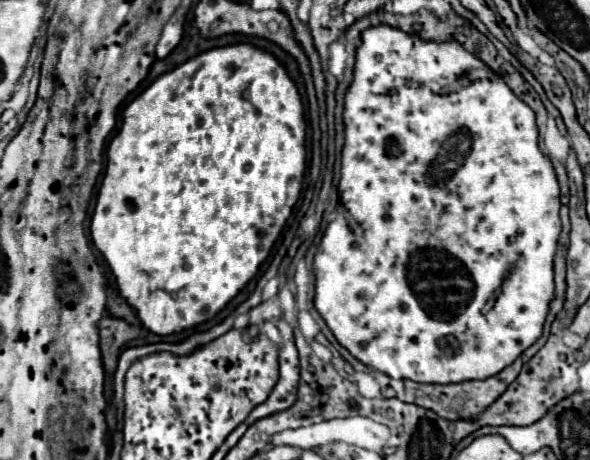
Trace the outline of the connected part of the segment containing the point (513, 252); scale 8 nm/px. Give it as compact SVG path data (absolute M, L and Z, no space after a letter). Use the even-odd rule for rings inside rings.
M390 25L368 27L360 33L360 41L362 43L356 49L354 77L344 95L344 149L338 183L338 217L326 227L322 243L314 255L314 307L334 333L336 341L350 351L350 355L354 355L366 367L386 373L392 379L448 385L494 377L512 365L516 357L524 353L524 349L540 339L550 303L556 295L552 261L560 235L560 189L550 159L538 149L536 117L524 101L506 89L506 83L500 75L490 73L488 65L484 65L476 55L468 53L462 45L456 45L456 41L426 41ZM448 137L450 163L446 159Z

